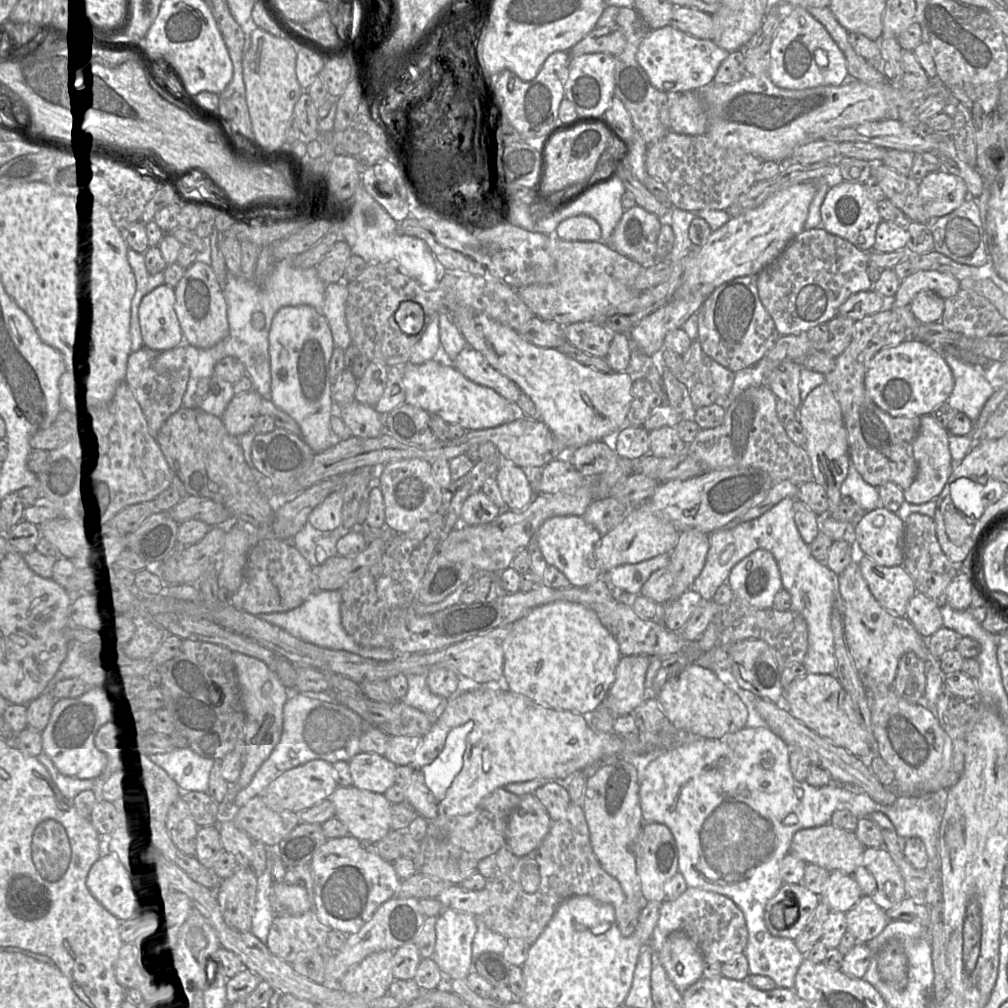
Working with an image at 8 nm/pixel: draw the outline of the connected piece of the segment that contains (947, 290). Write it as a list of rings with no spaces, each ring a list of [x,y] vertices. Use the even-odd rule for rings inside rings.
[[[919,270],[903,279],[892,299],[891,305],[904,307],[910,305],[914,297],[921,291],[932,291],[943,299],[957,294],[961,283],[948,274],[938,271]]]

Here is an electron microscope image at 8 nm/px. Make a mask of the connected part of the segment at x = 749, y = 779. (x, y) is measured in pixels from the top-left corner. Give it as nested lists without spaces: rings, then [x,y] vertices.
[[[744,727],[737,732],[727,734],[724,737],[717,739],[693,738],[683,743],[683,745],[675,745],[668,749],[647,766],[644,778],[639,787],[639,798],[644,823],[663,824],[671,831],[678,850],[678,872],[683,875],[688,888],[697,888],[724,895],[730,898],[743,912],[748,931],[748,941],[744,954],[748,959],[749,973],[751,975],[768,976],[774,980],[779,988],[794,989],[795,976],[805,955],[798,950],[794,940],[773,936],[767,929],[764,921],[767,902],[775,896],[779,889],[784,885],[780,875],[780,864],[784,857],[791,852],[791,844],[794,835],[802,829],[820,827],[828,824],[833,813],[837,810],[847,809],[859,819],[869,817],[874,812],[881,812],[890,819],[901,839],[910,837],[921,839],[925,845],[929,860],[931,862],[938,862],[938,833],[946,799],[946,791],[938,791],[933,794],[899,795],[897,801],[893,805],[882,805],[875,802],[863,791],[850,791],[836,783],[830,783],[824,787],[814,787],[806,781],[797,781],[793,777],[790,769],[790,752],[791,748],[788,744],[769,727]]]

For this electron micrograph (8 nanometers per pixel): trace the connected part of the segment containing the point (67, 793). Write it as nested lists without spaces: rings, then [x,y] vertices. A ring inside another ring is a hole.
[[[44,752],[36,756],[36,758],[46,767],[60,792],[69,800],[73,800],[84,790],[91,790],[95,793],[99,792],[99,789],[108,778],[107,775],[102,774],[94,779],[77,779],[68,777],[58,771],[53,762]]]

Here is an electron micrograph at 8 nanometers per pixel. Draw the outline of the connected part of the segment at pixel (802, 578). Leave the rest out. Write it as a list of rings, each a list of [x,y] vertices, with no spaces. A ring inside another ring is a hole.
[[[786,497],[756,519],[710,533],[704,567],[690,589],[698,592],[705,600],[713,600],[718,587],[727,581],[731,569],[739,561],[757,549],[768,550],[778,563],[783,588],[791,595],[790,609],[799,613],[808,627],[808,649],[803,660],[807,673],[835,675],[831,614],[836,600],[837,575],[825,563],[812,556],[810,546],[802,539],[794,521],[795,500]]]

